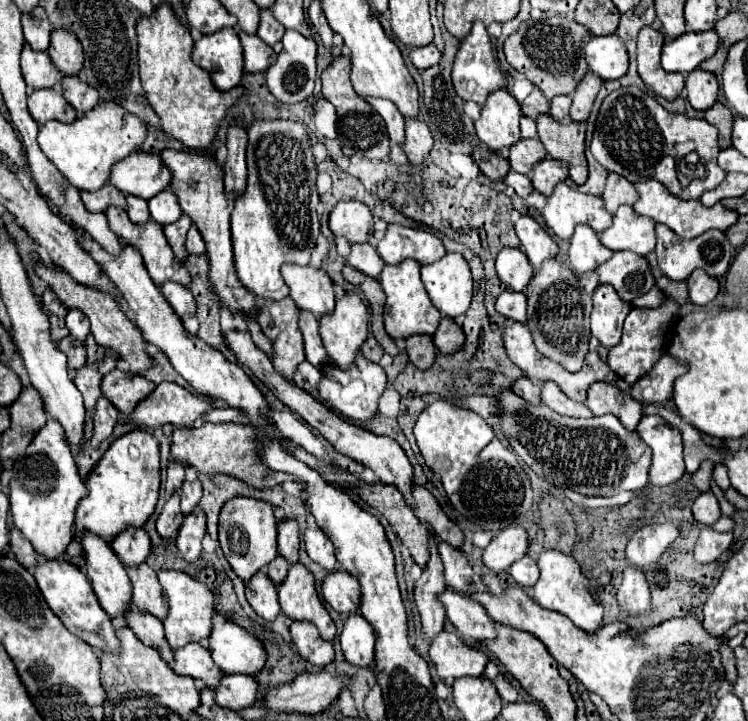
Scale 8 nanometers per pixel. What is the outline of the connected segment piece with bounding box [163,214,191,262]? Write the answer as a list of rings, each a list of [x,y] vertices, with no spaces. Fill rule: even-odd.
[[[185,214],[175,224],[163,226],[163,232],[165,232],[165,236],[167,236],[167,240],[169,240],[169,244],[171,244],[173,252],[175,252],[175,258],[179,262],[185,262],[185,258],[189,256],[189,252],[185,250],[185,234],[187,234],[189,226],[191,226],[191,220]]]

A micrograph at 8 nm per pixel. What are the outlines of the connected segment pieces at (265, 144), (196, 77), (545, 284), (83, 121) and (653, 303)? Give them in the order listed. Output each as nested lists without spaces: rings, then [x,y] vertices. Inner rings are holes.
[[[259,118],[251,122],[247,132],[247,188],[235,200],[235,210],[231,214],[237,276],[255,296],[281,300],[289,296],[289,288],[283,282],[279,268],[285,262],[307,266],[319,236],[319,194],[315,188],[317,164],[307,130],[301,122]]]
[[[169,2],[159,4],[151,16],[141,16],[137,20],[137,60],[139,60],[139,74],[141,84],[145,90],[145,98],[155,110],[155,114],[161,120],[161,130],[165,134],[171,134],[173,138],[181,140],[189,148],[207,148],[219,128],[219,122],[225,116],[225,104],[223,94],[211,84],[211,78],[205,70],[199,70],[191,62],[191,50],[193,50],[193,38],[189,34],[189,28],[185,28],[177,18]]]
[[[557,258],[545,260],[541,268],[531,278],[525,288],[527,296],[527,328],[533,334],[537,350],[563,364],[569,372],[577,372],[583,366],[587,346],[589,346],[589,314],[591,314],[591,294],[585,290],[583,282],[579,284],[577,274],[573,274],[567,266]]]
[[[99,102],[71,124],[55,120],[47,122],[39,132],[39,146],[75,188],[95,192],[109,182],[113,164],[135,152],[145,138],[147,124],[143,120],[115,102]]]
[[[654,286],[647,294],[635,298],[631,304],[639,308],[658,308],[663,304],[663,293]]]

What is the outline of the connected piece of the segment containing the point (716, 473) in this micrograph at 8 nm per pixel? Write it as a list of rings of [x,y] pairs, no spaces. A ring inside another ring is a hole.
[[[717,464],[717,466],[713,468],[713,480],[719,484],[721,490],[727,490],[727,488],[731,486],[729,480],[727,480],[727,468],[725,468],[723,464]]]

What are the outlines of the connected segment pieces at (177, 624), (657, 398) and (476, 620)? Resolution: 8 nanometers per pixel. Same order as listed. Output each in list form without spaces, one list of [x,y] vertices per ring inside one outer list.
[[[179,570],[159,572],[159,582],[161,582],[161,586],[169,598],[169,614],[163,620],[163,626],[165,626],[165,634],[167,634],[171,648],[177,650],[189,642],[207,640],[211,634],[211,628],[213,628],[213,614],[215,614],[213,592],[205,584],[195,580],[193,576],[179,572]]]
[[[663,354],[655,368],[643,376],[639,382],[633,384],[631,396],[639,400],[641,404],[651,404],[651,402],[665,402],[671,392],[673,392],[673,382],[679,374],[685,374],[689,370],[689,364],[675,360],[671,354]]]
[[[447,590],[441,594],[441,602],[447,610],[447,618],[461,632],[465,640],[491,640],[495,638],[495,624],[487,616],[481,604],[475,604],[469,596]]]

